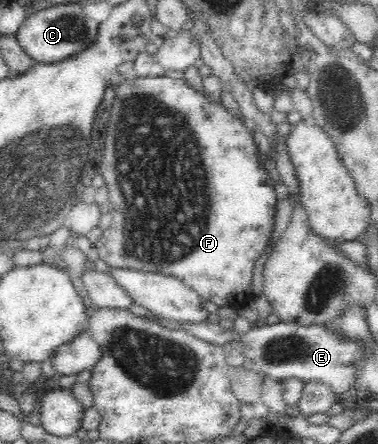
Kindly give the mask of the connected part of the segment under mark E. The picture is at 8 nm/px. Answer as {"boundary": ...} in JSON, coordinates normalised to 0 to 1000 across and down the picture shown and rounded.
{"boundary":[[[545,721],[526,730],[487,727],[487,743],[574,777],[635,775],[651,809],[669,811],[680,820],[680,836],[693,845],[735,856],[746,849],[783,849],[804,860],[844,856],[865,863],[886,885],[923,881],[937,847],[937,831],[926,827],[926,818],[934,806],[958,797],[958,782],[865,745],[854,730],[791,734],[770,725],[741,725],[728,732],[667,734],[659,745],[632,750],[622,741],[595,741],[574,727]]]}

